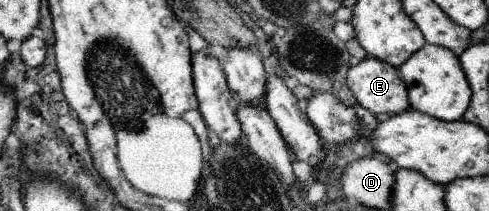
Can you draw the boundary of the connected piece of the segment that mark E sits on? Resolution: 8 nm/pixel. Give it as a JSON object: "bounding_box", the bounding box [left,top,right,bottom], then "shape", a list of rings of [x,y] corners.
{"bounding_box":[347,56,410,116],"shape":[[[368,56],[357,65],[352,65],[347,72],[347,83],[357,102],[373,115],[391,116],[410,108],[408,91],[399,70],[380,59]]]}

